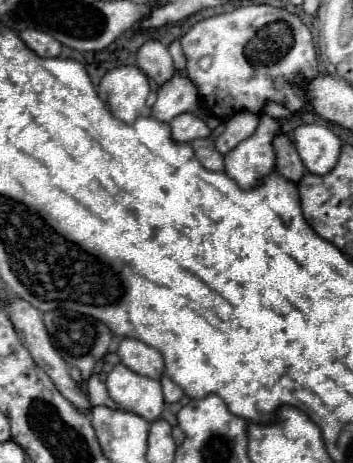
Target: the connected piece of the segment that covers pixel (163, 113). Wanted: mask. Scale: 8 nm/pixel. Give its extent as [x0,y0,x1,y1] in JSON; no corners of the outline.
[152,70,206,122]

